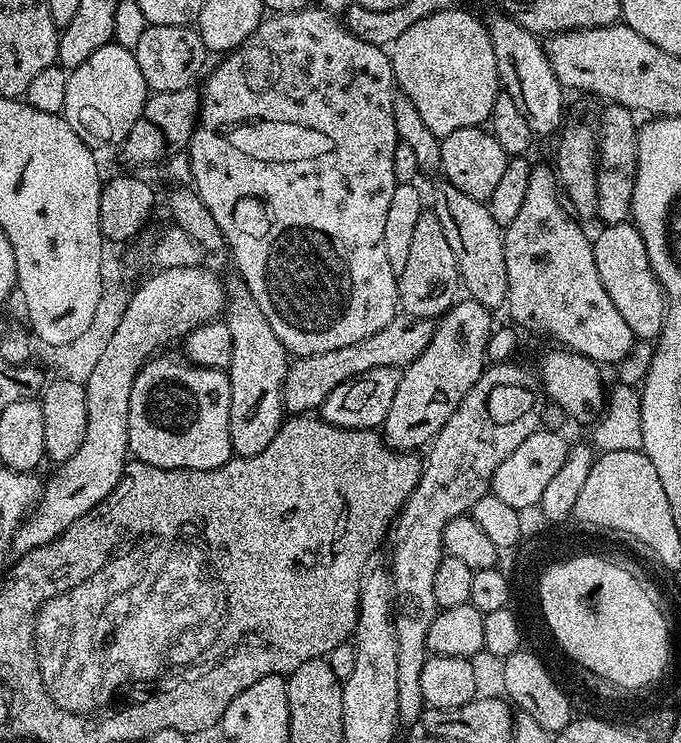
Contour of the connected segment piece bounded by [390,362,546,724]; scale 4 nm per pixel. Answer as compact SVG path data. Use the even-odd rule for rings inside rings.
M496 362L491 366L485 367L484 373L478 378L478 382L474 382L474 386L470 386L470 390L466 390L466 398L462 398L462 402L458 402L458 410L454 410L454 414L450 414L450 418L446 422L446 426L442 426L442 430L432 439L431 444L427 445L426 453L422 460L420 469L420 481L416 484L416 489L410 494L408 501L404 503L404 507L400 509L398 519L394 524L394 536L396 532L396 541L392 544L392 568L390 567L390 575L392 578L392 620L394 634L397 636L397 656L398 656L398 702L397 714L399 719L405 724L412 724L421 719L426 707L422 698L422 666L425 660L428 659L430 653L428 650L428 635L430 634L430 626L434 622L437 614L436 603L434 602L434 573L438 570L438 566L445 556L444 551L444 531L446 530L446 522L450 522L454 518L471 513L474 502L478 502L478 498L489 495L492 487L492 479L498 470L498 466L502 466L502 462L506 462L506 458L510 458L510 454L514 454L514 450L518 450L518 446L522 446L522 442L526 442L526 438L530 438L530 434L534 434L540 427L544 418L544 405L546 397L540 382L540 377L535 371L532 372L528 368L519 368L513 362Z

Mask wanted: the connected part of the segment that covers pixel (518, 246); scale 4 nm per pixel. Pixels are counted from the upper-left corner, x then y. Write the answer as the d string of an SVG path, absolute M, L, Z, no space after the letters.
M537 163L530 174L530 186L526 186L526 199L517 217L503 229L508 279L506 309L512 315L513 325L521 324L532 332L553 336L557 345L582 354L598 365L616 366L632 351L634 337L622 314L618 314L614 302L610 302L610 294L606 294L602 278L598 278L592 240L580 227L581 221L569 211L562 199L562 189L555 171L549 165L547 168Z

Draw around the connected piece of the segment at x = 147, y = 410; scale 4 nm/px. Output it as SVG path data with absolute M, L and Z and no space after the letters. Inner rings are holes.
M160 355L149 358L132 383L129 453L135 459L159 468L214 470L222 466L234 456L230 442L230 382L227 371L199 368L179 355Z

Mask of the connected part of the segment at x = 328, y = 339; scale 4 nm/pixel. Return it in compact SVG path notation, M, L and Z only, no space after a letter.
M309 6L297 12L282 12L261 19L254 34L250 34L248 41L241 44L235 52L227 53L221 60L224 61L212 73L210 73L211 71L207 73L208 81L206 81L207 76L203 81L205 84L200 97L200 119L196 121L196 129L192 140L188 143L186 155L192 163L190 180L194 185L194 191L202 198L206 210L210 210L214 222L218 222L224 235L227 251L229 253L232 251L232 260L236 263L235 271L246 282L250 294L254 294L254 302L258 302L258 306L262 306L262 314L266 314L266 322L270 322L274 334L278 334L278 342L282 342L282 346L293 357L326 354L326 350L339 350L341 346L354 346L354 342L362 342L362 338L370 338L370 334L378 334L378 330L382 330L382 326L389 324L398 314L398 297L396 295L398 274L390 266L390 258L386 258L386 214L390 211L390 198L394 198L394 190L397 185L394 178L394 150L398 141L394 130L394 77L391 55L383 48L370 46L370 42L362 42L362 38L354 38L352 31L344 27L341 17L337 13L335 16L334 13L327 12L324 8Z

